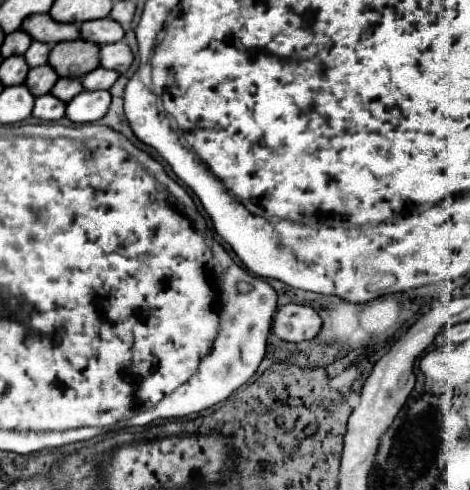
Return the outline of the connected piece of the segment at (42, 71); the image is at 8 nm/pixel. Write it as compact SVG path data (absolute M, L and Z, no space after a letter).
M42 65L42 67L34 67L28 71L26 87L30 89L30 93L34 97L40 97L40 95L50 93L50 89L54 87L56 81L58 81L56 71L50 65Z

